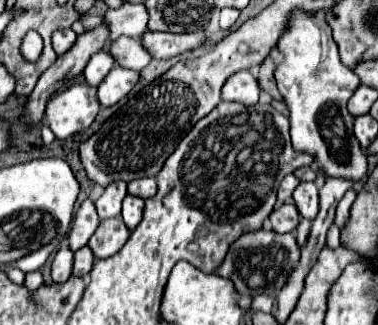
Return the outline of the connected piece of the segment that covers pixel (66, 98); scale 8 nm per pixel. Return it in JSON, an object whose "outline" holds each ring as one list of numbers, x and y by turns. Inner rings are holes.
{"outline":[[75,83,49,99,45,117,55,137,67,139,87,129,95,121,99,109,97,89,87,83]]}

